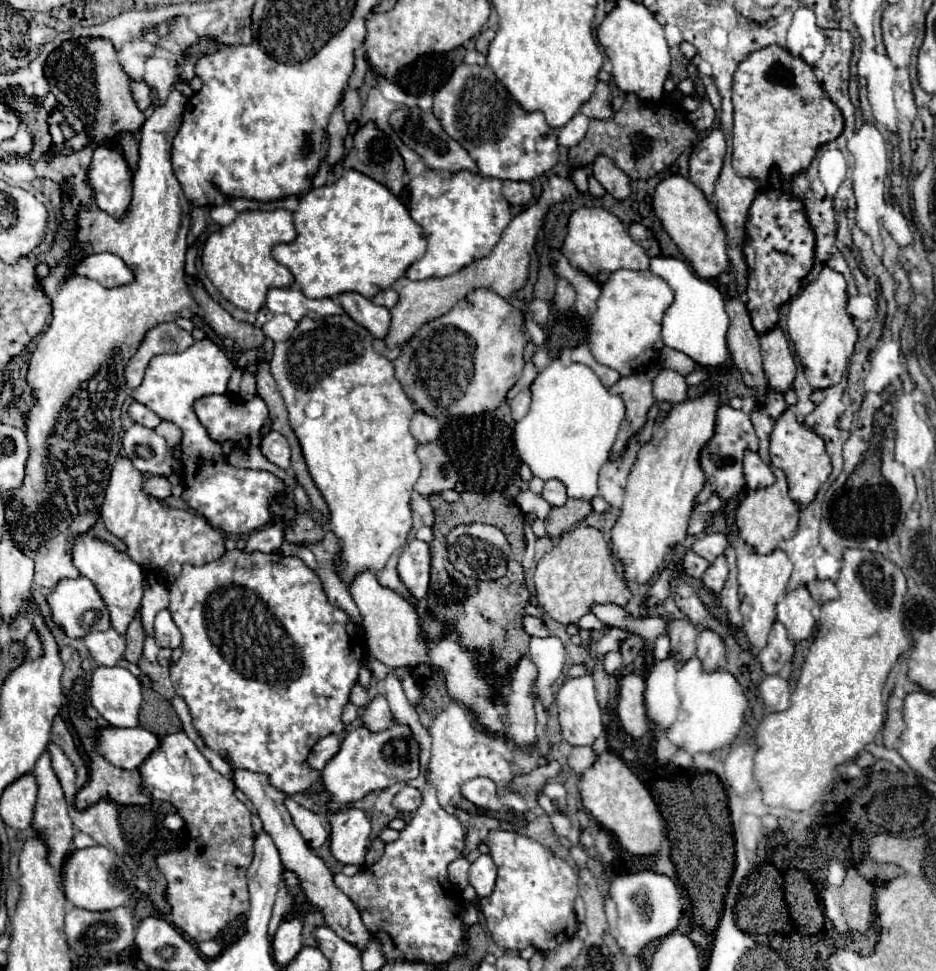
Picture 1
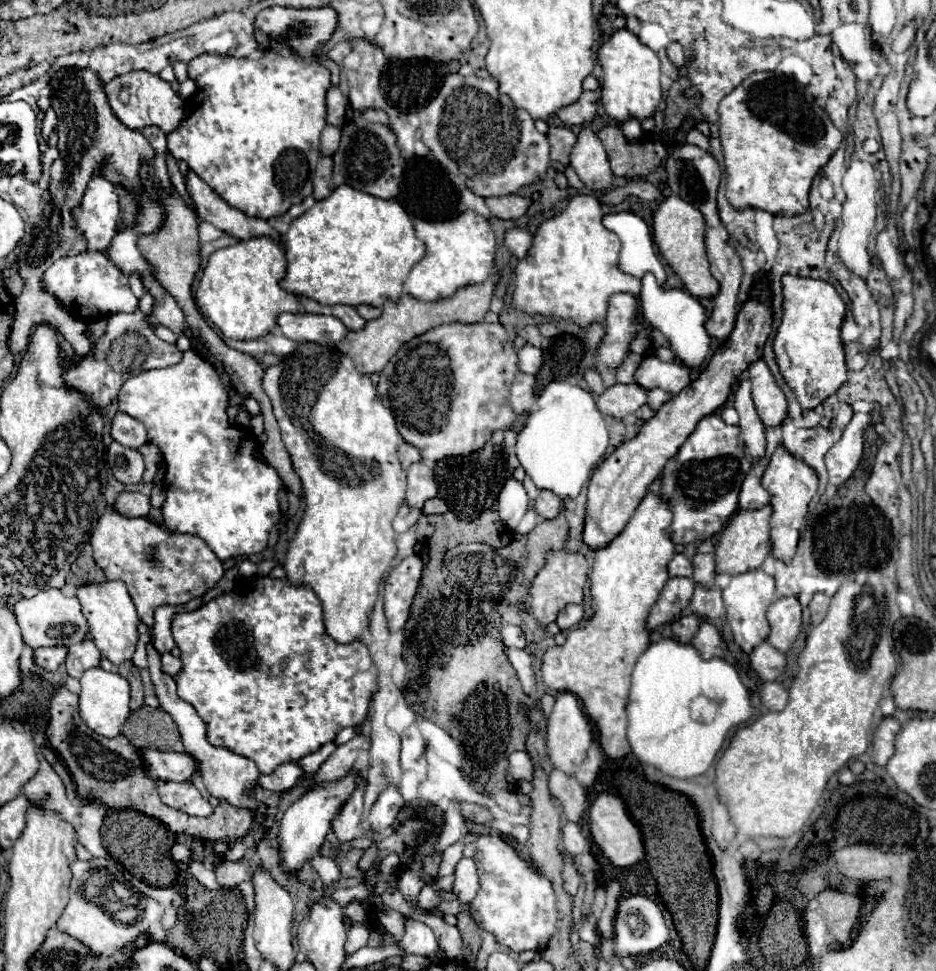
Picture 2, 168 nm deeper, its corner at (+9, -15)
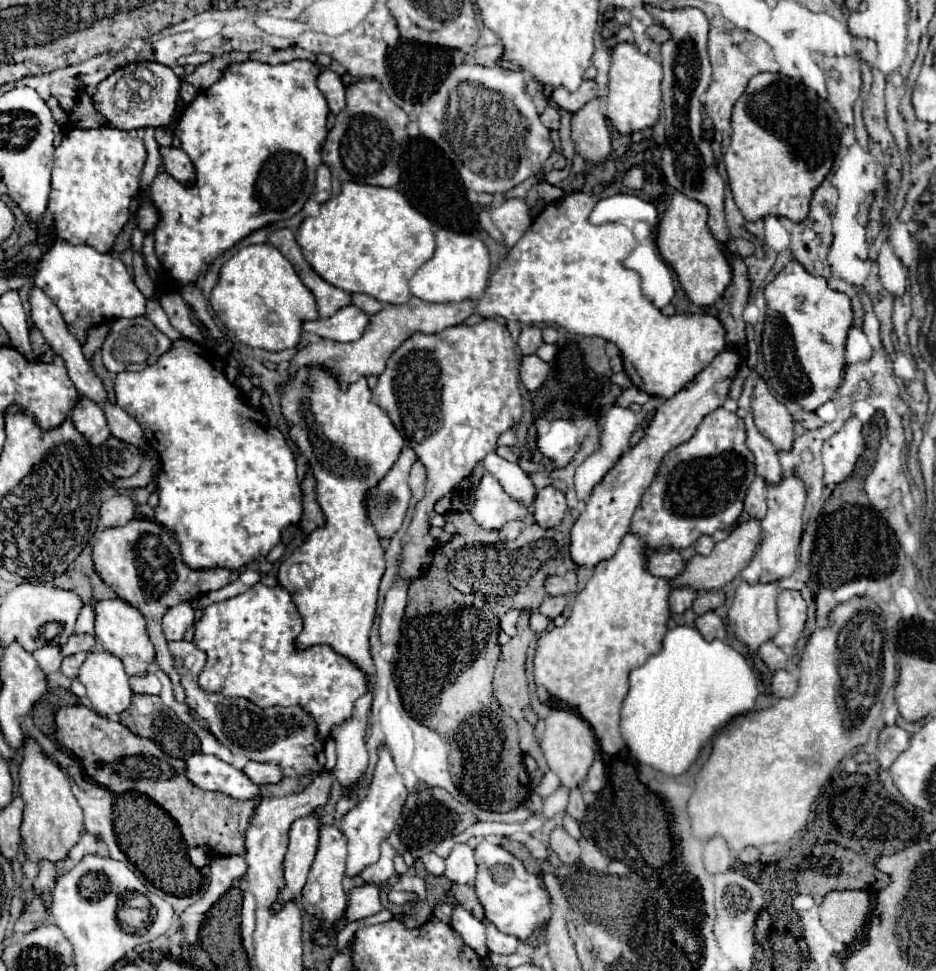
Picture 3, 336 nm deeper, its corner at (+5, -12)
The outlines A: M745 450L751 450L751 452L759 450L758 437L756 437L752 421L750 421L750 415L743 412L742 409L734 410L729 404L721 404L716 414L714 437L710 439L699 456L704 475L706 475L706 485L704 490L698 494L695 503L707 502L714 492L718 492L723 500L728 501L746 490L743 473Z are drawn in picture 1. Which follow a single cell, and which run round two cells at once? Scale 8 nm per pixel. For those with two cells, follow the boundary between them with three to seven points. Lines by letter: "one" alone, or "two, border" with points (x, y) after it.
A: one

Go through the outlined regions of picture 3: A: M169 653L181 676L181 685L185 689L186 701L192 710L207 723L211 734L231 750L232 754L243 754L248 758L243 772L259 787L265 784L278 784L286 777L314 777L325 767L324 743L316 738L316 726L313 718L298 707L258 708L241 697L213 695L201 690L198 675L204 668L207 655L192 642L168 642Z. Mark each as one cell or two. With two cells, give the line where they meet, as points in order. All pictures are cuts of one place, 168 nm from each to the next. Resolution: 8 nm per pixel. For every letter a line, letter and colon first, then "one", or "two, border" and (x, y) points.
A: two, border (248, 761), (276, 763), (286, 776)

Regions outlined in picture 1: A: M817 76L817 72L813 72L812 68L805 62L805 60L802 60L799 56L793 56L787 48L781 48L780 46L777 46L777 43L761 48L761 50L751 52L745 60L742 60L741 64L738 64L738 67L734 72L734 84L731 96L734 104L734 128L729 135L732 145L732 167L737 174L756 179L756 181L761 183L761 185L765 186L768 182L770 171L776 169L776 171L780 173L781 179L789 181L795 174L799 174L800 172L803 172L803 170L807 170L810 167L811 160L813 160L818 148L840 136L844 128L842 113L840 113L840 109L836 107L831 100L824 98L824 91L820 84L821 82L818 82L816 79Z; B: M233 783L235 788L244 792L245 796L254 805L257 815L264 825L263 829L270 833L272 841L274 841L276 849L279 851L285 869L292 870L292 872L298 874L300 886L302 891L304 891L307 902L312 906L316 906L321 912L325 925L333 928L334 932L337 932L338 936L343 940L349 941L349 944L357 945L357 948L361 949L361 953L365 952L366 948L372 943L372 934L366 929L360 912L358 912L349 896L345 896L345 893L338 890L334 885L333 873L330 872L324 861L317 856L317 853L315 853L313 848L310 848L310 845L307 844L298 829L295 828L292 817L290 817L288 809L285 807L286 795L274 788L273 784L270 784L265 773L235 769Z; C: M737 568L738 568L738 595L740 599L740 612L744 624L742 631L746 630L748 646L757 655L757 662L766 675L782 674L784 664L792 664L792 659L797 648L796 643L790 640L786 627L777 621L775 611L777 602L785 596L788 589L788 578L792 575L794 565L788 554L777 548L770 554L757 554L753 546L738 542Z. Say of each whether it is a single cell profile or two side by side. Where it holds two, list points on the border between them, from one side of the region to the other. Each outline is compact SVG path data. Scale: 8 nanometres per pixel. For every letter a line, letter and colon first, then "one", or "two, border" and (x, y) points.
A: one
B: one
C: two, border (776, 621), (769, 630), (765, 645), (756, 654)

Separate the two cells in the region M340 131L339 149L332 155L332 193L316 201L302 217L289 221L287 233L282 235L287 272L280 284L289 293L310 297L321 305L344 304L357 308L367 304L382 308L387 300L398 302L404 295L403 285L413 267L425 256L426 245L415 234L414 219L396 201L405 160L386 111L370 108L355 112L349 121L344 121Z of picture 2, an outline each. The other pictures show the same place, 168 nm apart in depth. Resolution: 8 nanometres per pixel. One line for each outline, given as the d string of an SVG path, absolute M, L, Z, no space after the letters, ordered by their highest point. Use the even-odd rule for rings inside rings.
M383 109L355 112L340 128L339 149L332 155L332 186L350 185L380 199L396 199L404 177L405 160L397 136L390 127L390 117Z
M344 184L314 204L302 217L289 221L287 233L282 235L287 272L280 281L281 287L297 296L315 299L321 305L344 304L357 308L367 304L382 308L387 300L398 302L404 295L403 285L410 271L426 253L425 243L415 234L415 221L404 207L396 199L380 199Z

